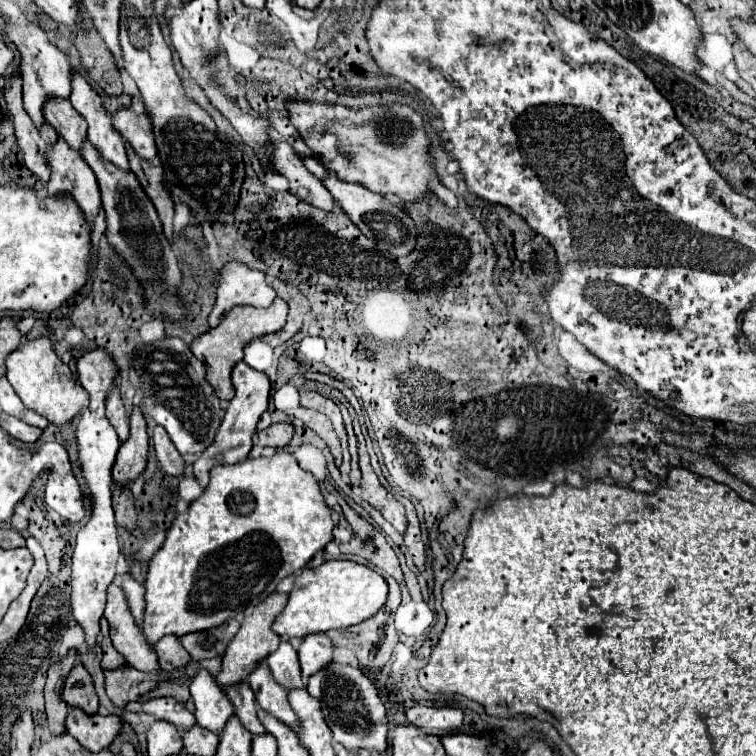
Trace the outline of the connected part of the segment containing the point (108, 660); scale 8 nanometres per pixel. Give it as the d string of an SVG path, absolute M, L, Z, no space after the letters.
M101 618L101 642L99 644L103 648L103 660L101 660L101 668L103 670L113 670L113 668L119 668L121 664L125 664L123 656L111 644L109 626L107 626L107 620L105 618Z

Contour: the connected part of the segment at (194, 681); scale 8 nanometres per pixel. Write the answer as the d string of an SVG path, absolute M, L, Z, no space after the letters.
M197 670L191 678L191 696L195 702L197 724L219 734L233 714L233 704L229 704L227 696L207 670Z

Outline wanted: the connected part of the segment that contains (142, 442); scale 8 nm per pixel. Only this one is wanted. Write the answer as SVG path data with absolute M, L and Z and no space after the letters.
M139 406L133 408L129 426L131 426L131 434L129 434L127 442L121 444L117 462L113 466L113 478L117 484L127 484L129 480L139 478L145 468L145 460L147 460L147 452L149 452L145 418L143 418Z

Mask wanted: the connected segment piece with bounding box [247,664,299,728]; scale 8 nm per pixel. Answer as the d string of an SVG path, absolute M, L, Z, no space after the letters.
M259 664L259 666L251 672L251 676L249 676L247 682L249 682L251 690L255 692L257 704L259 704L263 710L267 710L269 714L273 714L275 718L279 718L283 724L287 724L287 726L291 726L291 728L295 728L295 726L299 724L295 712L293 712L291 706L289 706L287 690L281 688L281 686L273 680L273 676L271 676L271 672L269 672L267 666Z

